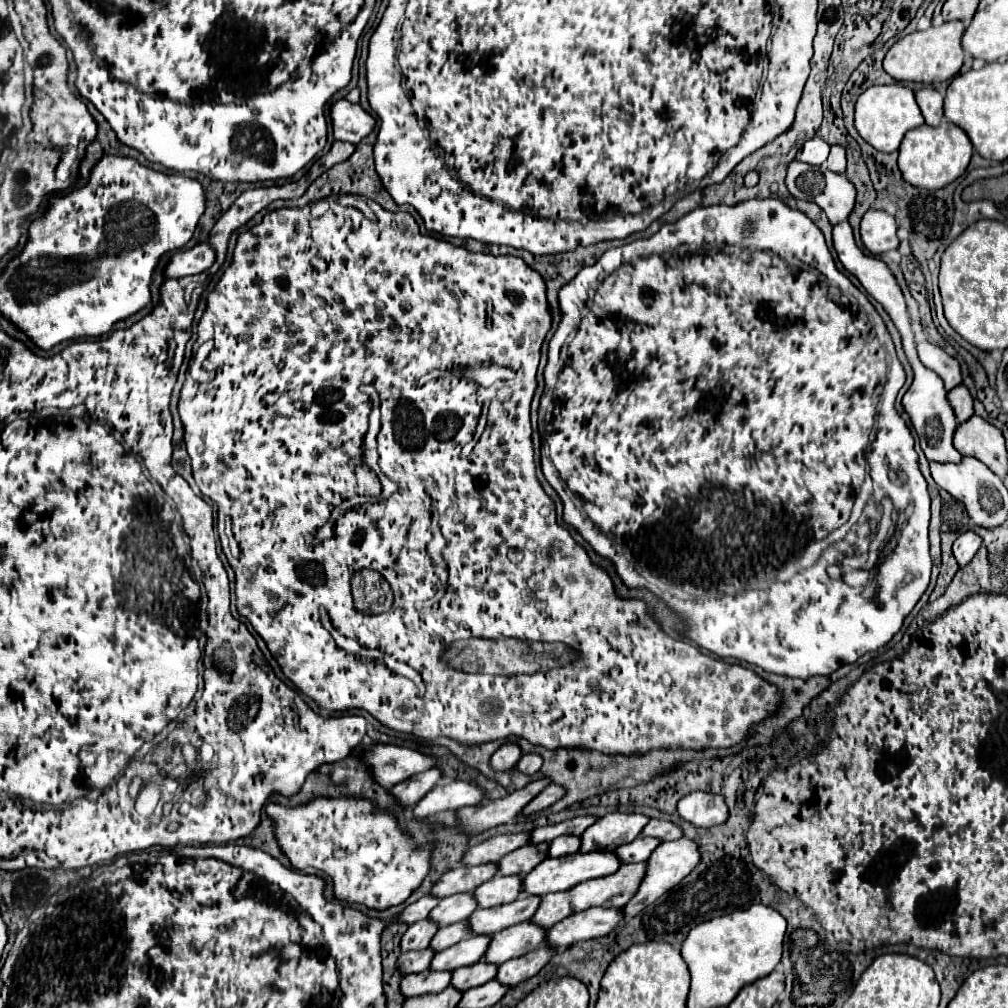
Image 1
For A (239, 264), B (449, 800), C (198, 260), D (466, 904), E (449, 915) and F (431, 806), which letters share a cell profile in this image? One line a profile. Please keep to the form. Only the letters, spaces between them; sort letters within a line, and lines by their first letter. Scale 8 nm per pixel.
A
B F
C
D E

